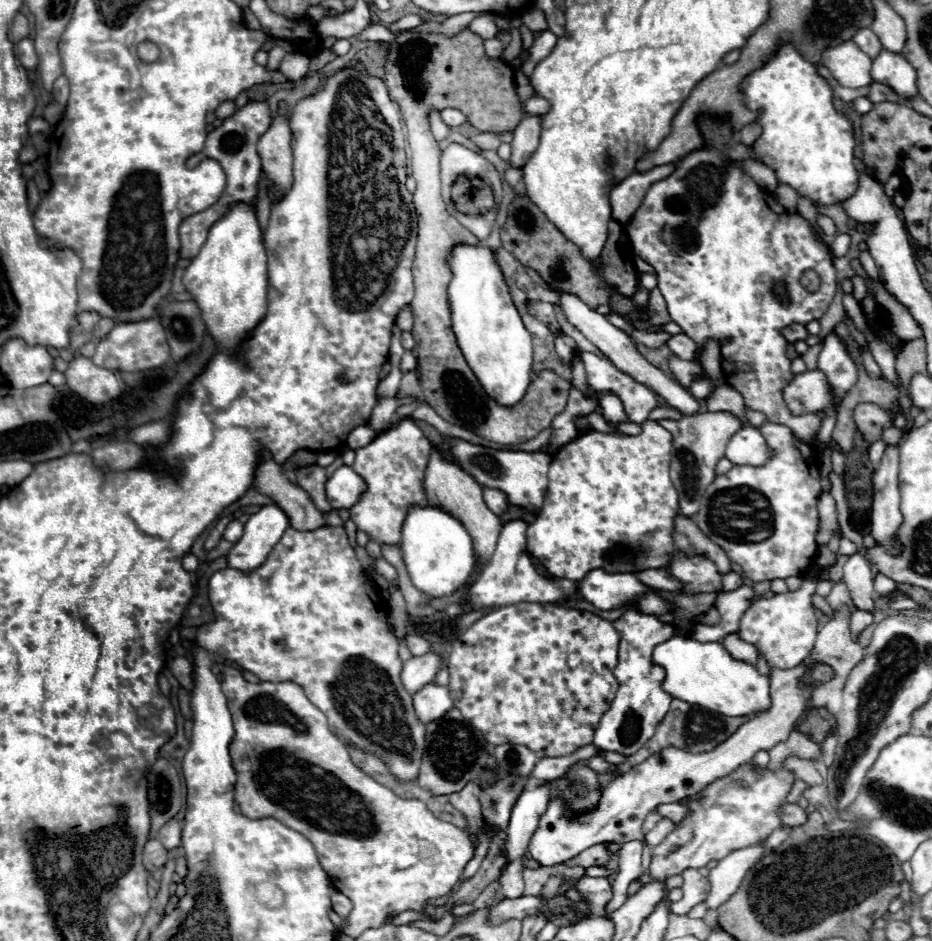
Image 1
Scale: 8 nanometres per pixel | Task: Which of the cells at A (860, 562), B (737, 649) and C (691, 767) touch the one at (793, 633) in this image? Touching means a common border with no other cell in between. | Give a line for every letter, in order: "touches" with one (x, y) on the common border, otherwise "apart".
A: apart
B: touches (749, 643)
C: touches (785, 668)

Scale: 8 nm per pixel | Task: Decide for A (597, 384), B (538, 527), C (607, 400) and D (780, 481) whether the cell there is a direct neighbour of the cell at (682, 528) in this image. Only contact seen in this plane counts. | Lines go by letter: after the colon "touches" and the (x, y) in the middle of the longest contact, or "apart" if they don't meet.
A: apart
B: touches (672, 533)
C: apart
D: touches (712, 541)

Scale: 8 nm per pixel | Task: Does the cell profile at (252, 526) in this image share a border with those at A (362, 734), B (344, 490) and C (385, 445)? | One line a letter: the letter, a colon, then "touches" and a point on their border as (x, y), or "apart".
A: touches (263, 562)
B: apart
C: apart

